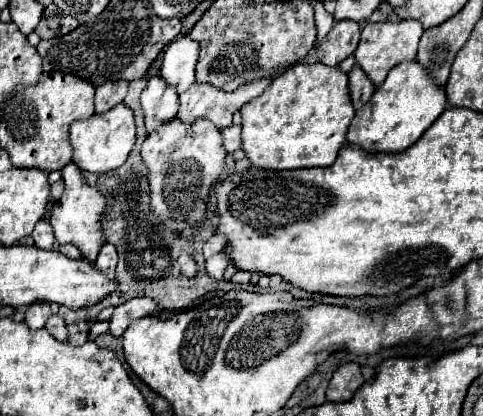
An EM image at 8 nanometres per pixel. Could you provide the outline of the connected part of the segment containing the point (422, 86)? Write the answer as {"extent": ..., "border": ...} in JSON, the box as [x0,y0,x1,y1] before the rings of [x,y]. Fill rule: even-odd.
{"extent":[347,61,447,153],"border":[[[403,61],[389,71],[383,85],[375,89],[371,101],[365,103],[363,109],[355,113],[355,119],[351,121],[347,133],[347,143],[361,145],[371,153],[405,151],[445,111],[445,107],[447,107],[445,89],[439,87],[439,83],[427,75],[421,63]]]}

